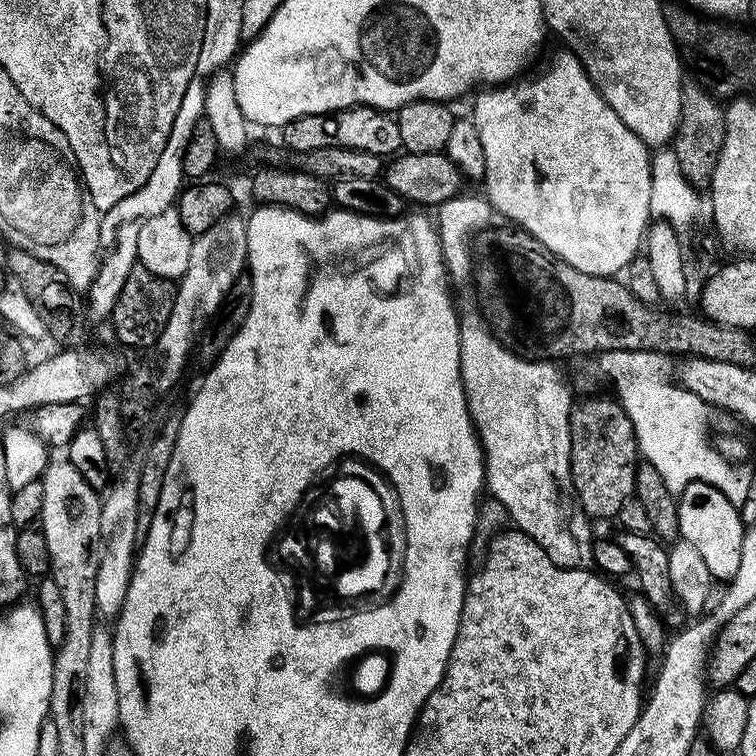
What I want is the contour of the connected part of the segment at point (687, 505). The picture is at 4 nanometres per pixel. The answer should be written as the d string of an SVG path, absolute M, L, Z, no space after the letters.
M690 482L678 496L678 526L680 539L694 542L698 555L706 561L713 581L731 582L734 574L738 574L746 527L739 507L732 504L730 498L722 494L722 490L706 482Z

